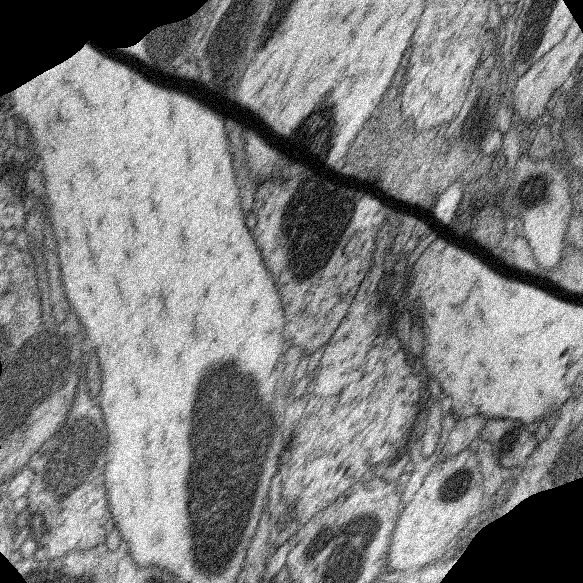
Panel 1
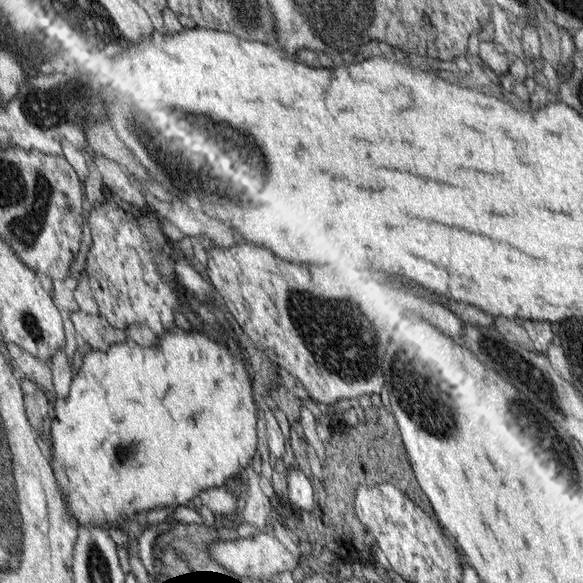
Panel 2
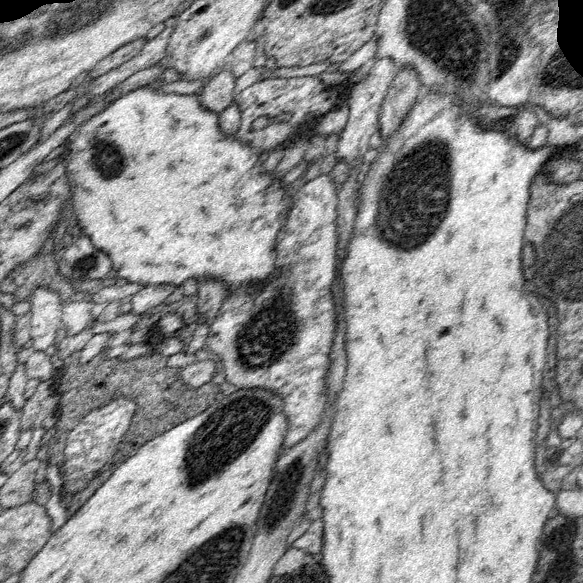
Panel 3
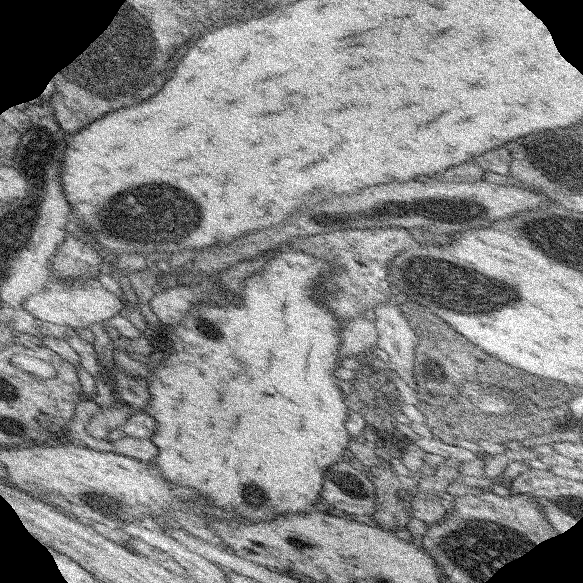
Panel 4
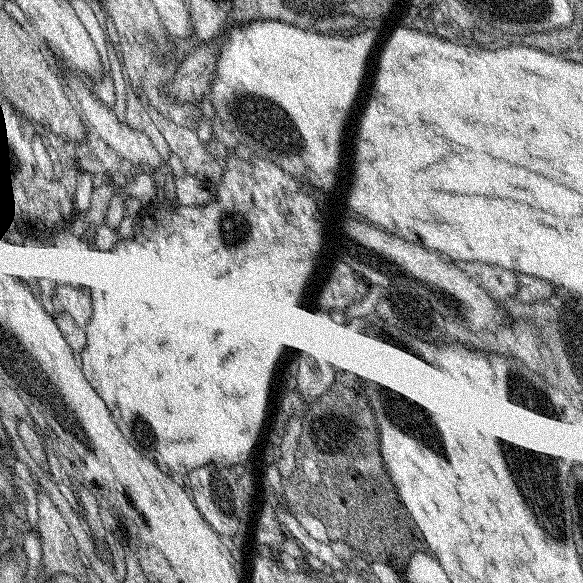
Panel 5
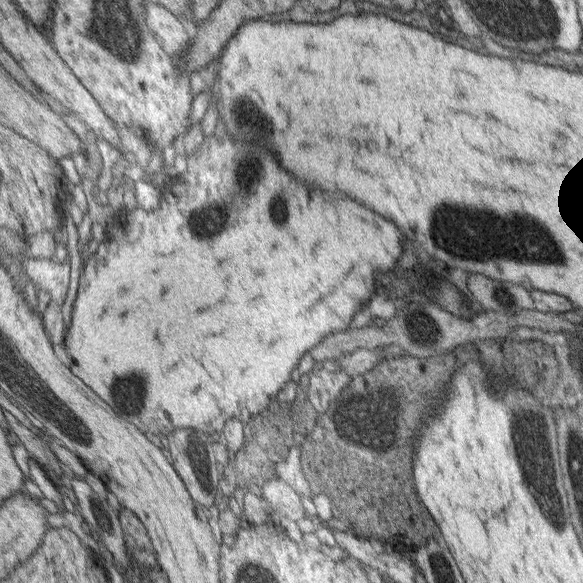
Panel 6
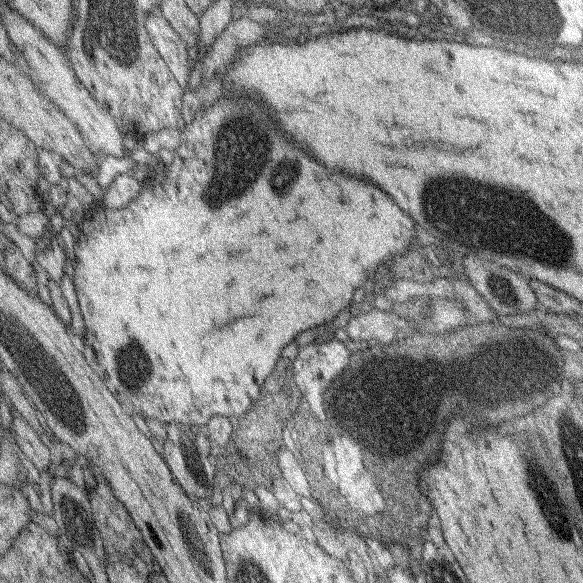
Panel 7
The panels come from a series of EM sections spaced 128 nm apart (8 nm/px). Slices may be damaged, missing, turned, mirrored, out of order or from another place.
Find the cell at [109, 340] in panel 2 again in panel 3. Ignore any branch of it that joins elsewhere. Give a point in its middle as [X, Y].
[218, 97]

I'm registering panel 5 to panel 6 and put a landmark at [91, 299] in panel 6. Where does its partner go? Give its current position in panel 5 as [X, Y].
[100, 308]

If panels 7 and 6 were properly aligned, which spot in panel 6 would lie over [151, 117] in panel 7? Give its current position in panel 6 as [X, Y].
[154, 113]

